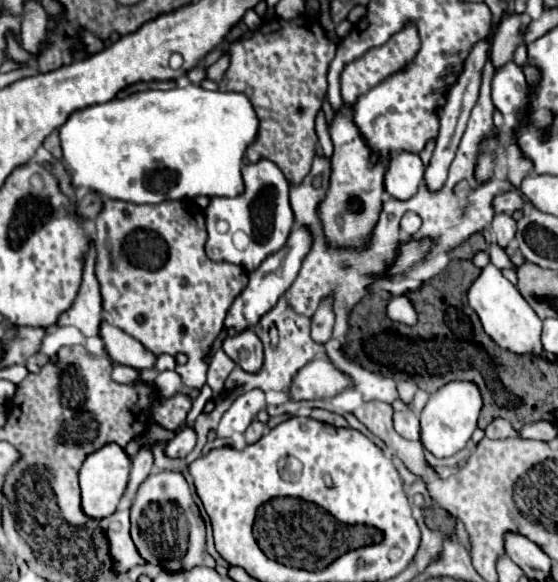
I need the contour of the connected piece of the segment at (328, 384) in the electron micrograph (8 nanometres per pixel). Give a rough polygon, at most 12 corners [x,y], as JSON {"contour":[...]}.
{"contour":[[329,359],[297,373],[293,399],[331,399],[353,385]]}

